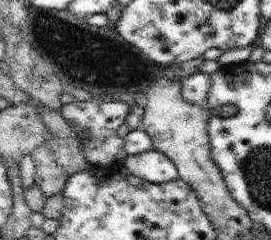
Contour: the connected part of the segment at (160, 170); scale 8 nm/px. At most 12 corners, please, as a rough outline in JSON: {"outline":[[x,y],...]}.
{"outline":[[159,150],[126,155],[129,173],[150,183],[178,178],[171,159]]}

